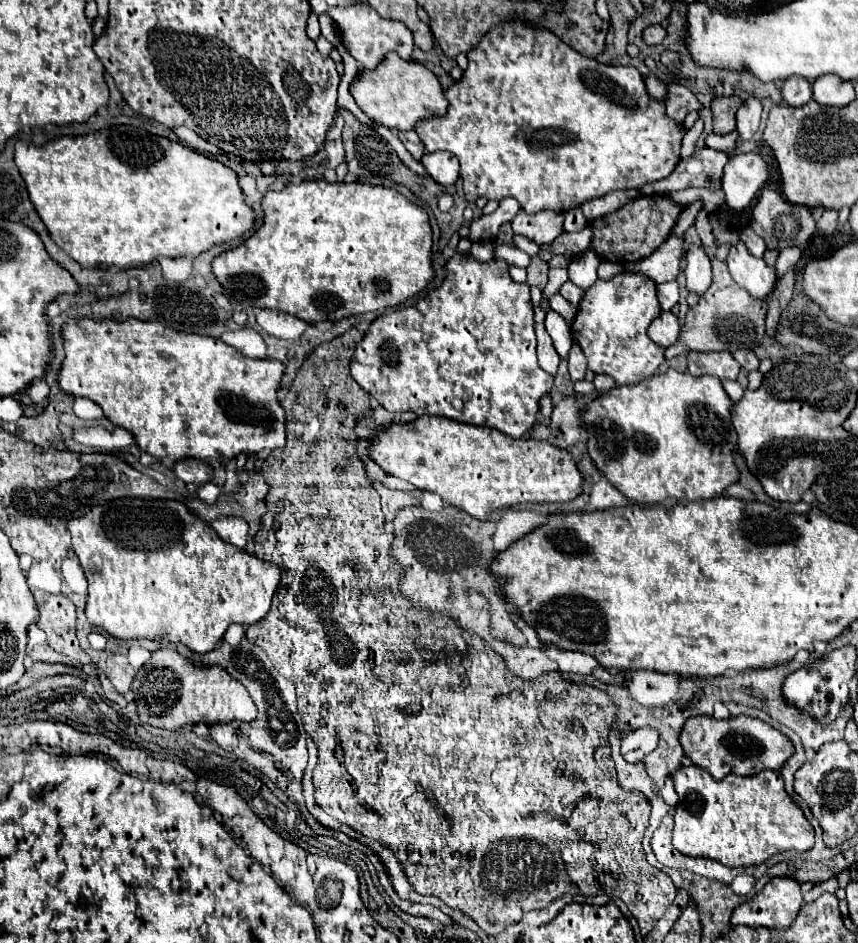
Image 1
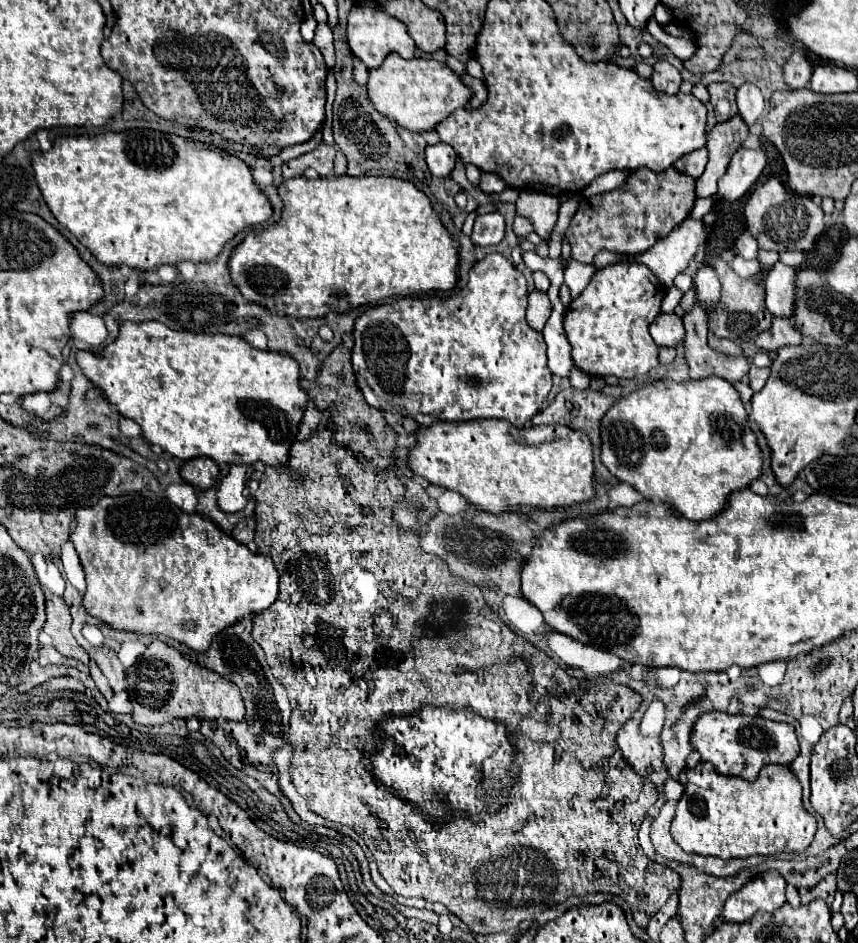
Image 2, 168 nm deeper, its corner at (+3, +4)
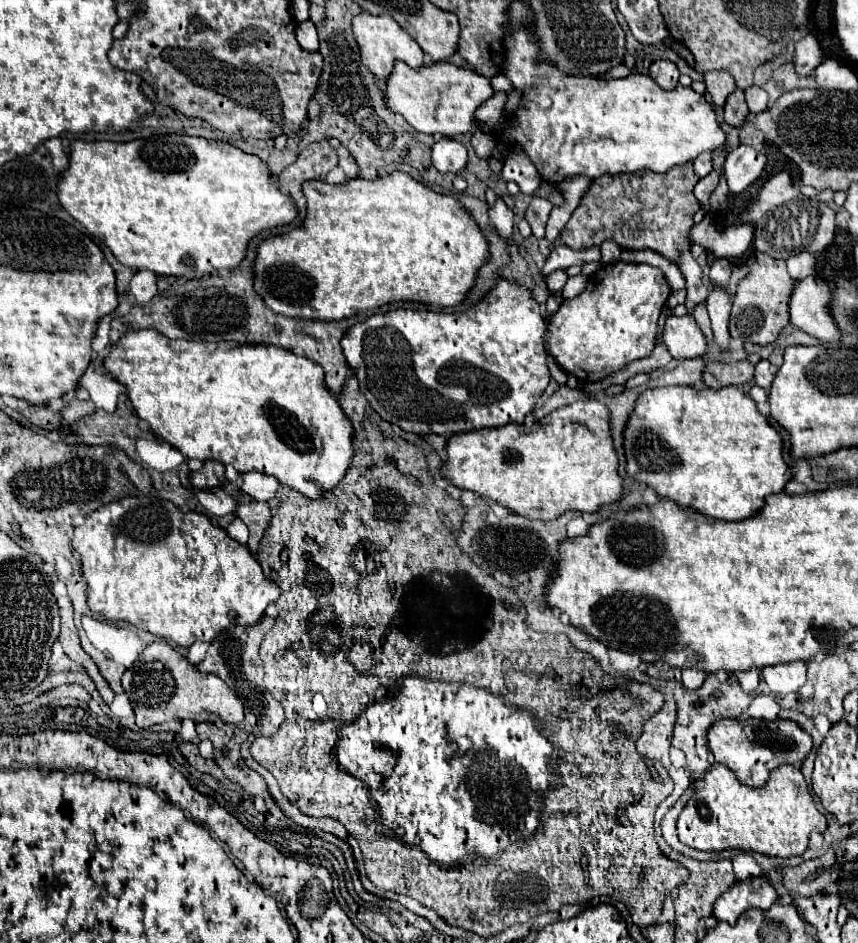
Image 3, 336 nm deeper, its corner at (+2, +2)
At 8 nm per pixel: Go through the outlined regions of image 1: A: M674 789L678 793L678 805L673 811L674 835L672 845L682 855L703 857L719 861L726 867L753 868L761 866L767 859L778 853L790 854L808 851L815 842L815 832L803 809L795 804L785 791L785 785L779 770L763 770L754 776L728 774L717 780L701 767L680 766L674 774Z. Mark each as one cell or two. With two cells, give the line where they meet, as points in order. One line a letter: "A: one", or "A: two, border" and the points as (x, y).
A: one

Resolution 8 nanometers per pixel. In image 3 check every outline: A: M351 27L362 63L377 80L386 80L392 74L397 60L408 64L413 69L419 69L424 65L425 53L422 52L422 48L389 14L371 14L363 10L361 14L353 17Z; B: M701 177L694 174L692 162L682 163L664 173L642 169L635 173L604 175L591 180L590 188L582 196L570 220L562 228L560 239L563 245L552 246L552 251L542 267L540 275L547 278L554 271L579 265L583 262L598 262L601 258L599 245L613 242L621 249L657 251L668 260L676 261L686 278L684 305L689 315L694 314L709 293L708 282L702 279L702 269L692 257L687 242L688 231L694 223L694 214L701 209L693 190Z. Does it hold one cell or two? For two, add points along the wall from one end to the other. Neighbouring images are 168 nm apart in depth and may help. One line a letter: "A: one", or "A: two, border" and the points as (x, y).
A: one
B: two, border (563, 245), (565, 244), (575, 250), (586, 250), (592, 246), (598, 247)

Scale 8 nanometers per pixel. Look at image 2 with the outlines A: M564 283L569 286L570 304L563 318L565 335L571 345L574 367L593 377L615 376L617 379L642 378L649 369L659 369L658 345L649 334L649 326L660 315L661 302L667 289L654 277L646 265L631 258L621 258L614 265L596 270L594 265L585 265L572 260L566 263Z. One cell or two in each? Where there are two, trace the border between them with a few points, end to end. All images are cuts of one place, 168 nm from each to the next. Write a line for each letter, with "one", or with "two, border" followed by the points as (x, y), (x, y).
A: two, border (596, 270), (581, 292), (571, 301)

